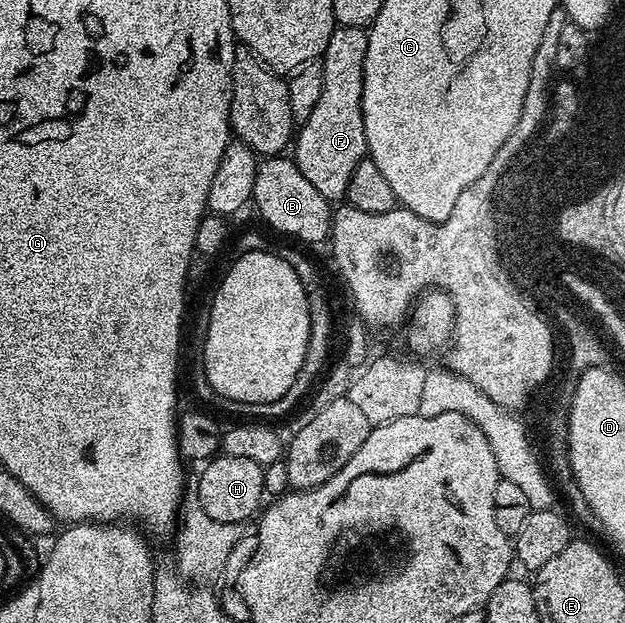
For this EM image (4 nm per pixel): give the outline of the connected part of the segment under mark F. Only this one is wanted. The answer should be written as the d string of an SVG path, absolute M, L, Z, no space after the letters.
M336 25L321 59L325 88L321 88L321 96L309 120L301 123L293 138L293 160L301 176L305 176L305 180L329 200L346 199L349 180L353 180L353 168L368 157L363 119L366 55L367 30L362 26Z

